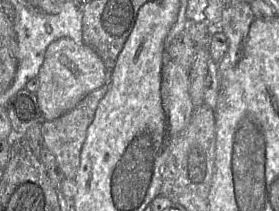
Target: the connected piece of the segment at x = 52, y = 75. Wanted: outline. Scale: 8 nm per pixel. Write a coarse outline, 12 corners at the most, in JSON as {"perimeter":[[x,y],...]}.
{"perimeter":[[51,42],[37,78],[46,121],[105,82],[88,45]]}

